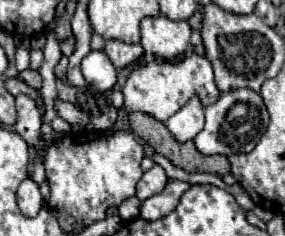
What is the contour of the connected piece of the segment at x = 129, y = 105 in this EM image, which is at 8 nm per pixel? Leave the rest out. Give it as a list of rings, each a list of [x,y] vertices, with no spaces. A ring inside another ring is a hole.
[[[191,51],[191,55],[185,55],[183,59],[177,61],[153,61],[135,67],[123,85],[123,97],[125,97],[123,107],[127,111],[147,113],[165,123],[175,111],[187,105],[187,99],[191,99],[191,95],[199,95],[203,107],[215,103],[215,99],[219,99],[221,95],[219,89],[215,87],[213,67],[209,59],[199,51]]]

